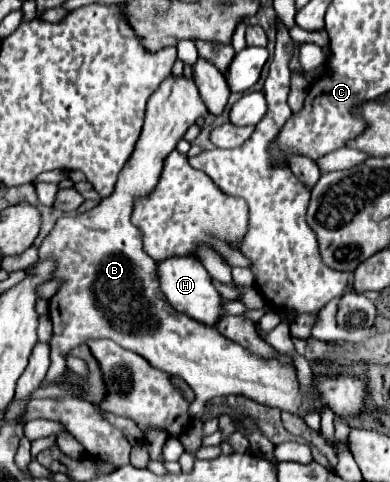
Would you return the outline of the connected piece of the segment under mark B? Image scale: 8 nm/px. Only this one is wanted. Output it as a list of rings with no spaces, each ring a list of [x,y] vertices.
[[[170,76],[168,80],[164,80],[160,84],[160,88],[152,94],[152,98],[148,100],[146,106],[146,120],[144,120],[144,128],[142,134],[134,146],[132,156],[128,158],[126,166],[120,170],[118,174],[118,182],[114,186],[114,192],[108,196],[108,200],[104,198],[96,208],[80,214],[80,216],[64,216],[56,222],[54,230],[44,238],[42,246],[40,246],[40,258],[54,258],[56,260],[56,274],[54,278],[62,278],[64,284],[58,290],[58,294],[50,300],[50,308],[48,308],[48,316],[52,320],[52,364],[50,370],[46,374],[46,380],[41,386],[48,386],[48,382],[52,382],[56,376],[60,376],[66,368],[66,354],[78,346],[84,344],[84,340],[92,340],[90,336],[102,336],[102,338],[110,338],[116,344],[120,344],[122,348],[128,348],[132,352],[138,352],[142,358],[146,358],[152,368],[164,370],[172,376],[180,376],[194,392],[194,408],[192,408],[192,416],[200,418],[202,410],[206,408],[206,404],[216,398],[216,396],[228,396],[228,394],[240,394],[240,396],[248,396],[260,404],[272,406],[272,408],[280,408],[282,412],[290,412],[298,418],[304,418],[310,412],[318,412],[322,414],[324,408],[330,408],[334,412],[334,416],[340,418],[356,418],[362,416],[368,410],[368,388],[366,382],[362,382],[358,376],[314,376],[314,388],[318,394],[312,392],[302,392],[300,390],[300,382],[296,376],[296,368],[292,364],[282,364],[276,358],[260,358],[252,352],[248,352],[246,348],[242,348],[240,344],[228,340],[226,336],[222,336],[216,328],[208,328],[184,314],[176,314],[174,308],[168,304],[166,296],[160,292],[160,282],[156,276],[156,262],[144,252],[142,246],[142,236],[140,230],[130,222],[132,210],[136,206],[136,200],[148,196],[158,180],[160,180],[160,172],[164,166],[166,156],[176,148],[178,140],[184,136],[184,132],[204,114],[204,102],[198,96],[198,88],[194,84],[194,80],[188,80],[186,76],[182,78],[174,78]]]

